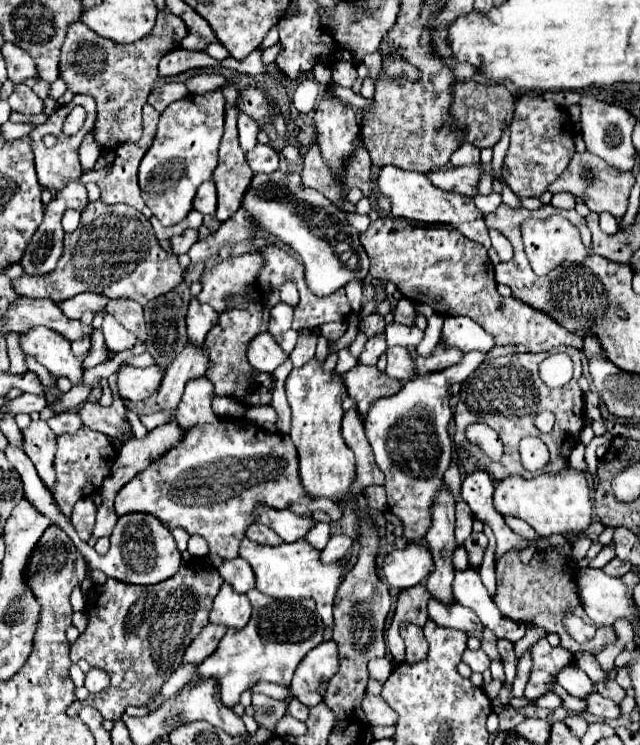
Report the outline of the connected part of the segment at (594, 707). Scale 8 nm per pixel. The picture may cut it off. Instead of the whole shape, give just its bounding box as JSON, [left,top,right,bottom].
[585,692,621,720]

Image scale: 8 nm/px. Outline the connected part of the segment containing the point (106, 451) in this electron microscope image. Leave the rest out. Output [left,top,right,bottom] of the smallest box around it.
[55,428,117,516]

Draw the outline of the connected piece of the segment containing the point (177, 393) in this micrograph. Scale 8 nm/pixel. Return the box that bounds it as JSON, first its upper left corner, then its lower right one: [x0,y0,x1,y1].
[157,344,209,420]

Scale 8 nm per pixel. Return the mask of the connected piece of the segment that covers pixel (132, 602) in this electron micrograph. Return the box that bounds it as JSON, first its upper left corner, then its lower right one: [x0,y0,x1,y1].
[71,564,223,722]

